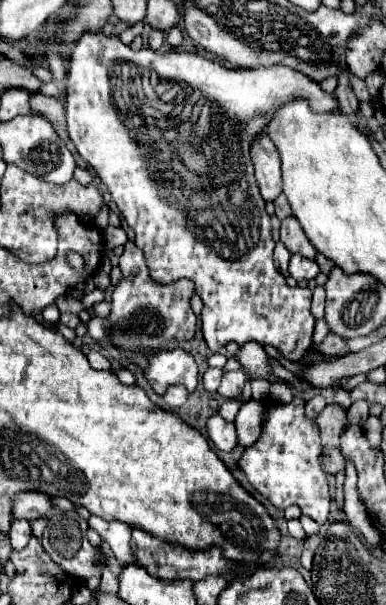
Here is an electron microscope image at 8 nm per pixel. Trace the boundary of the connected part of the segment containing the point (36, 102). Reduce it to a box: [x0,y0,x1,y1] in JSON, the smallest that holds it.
[32,94,88,168]

